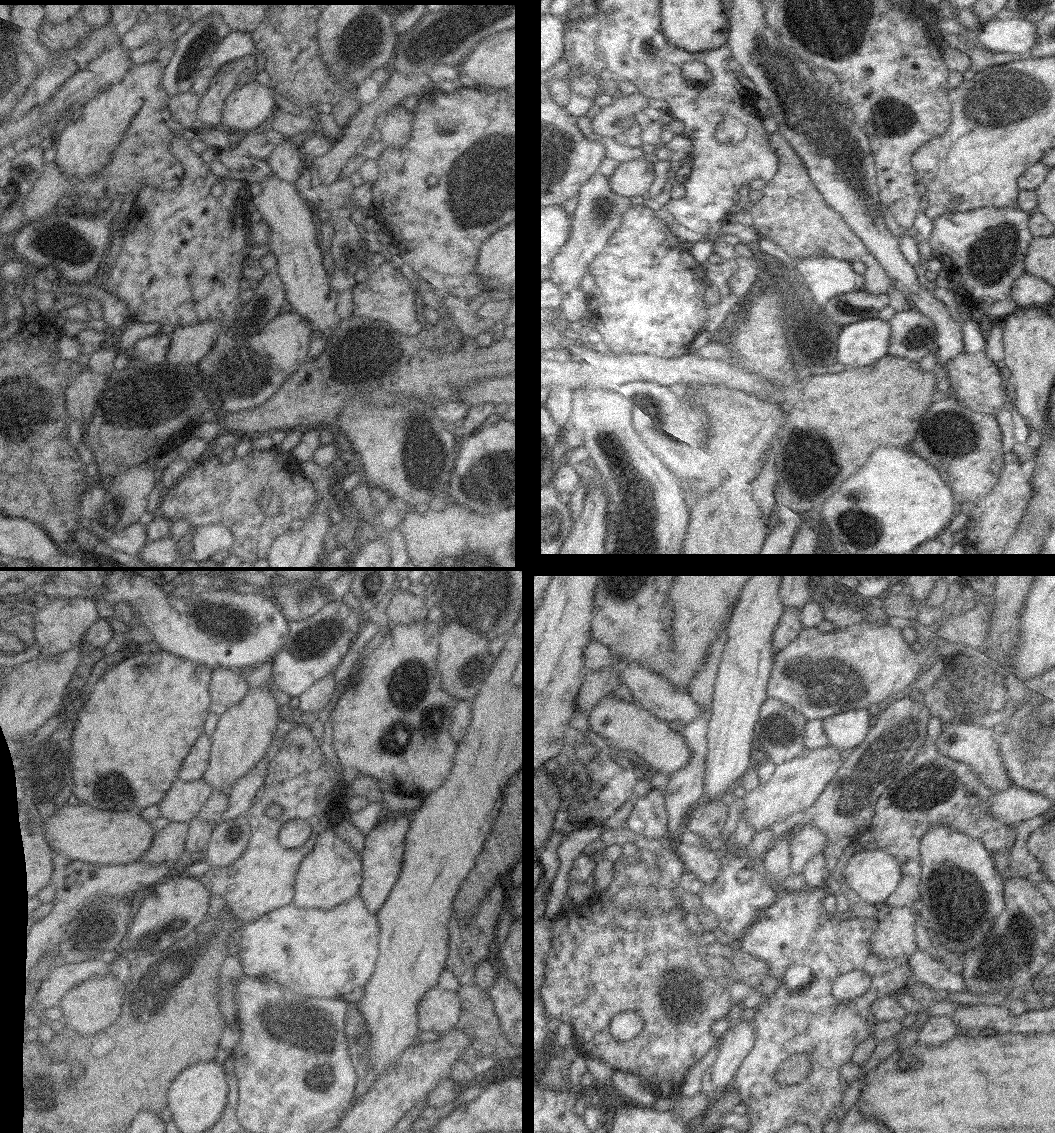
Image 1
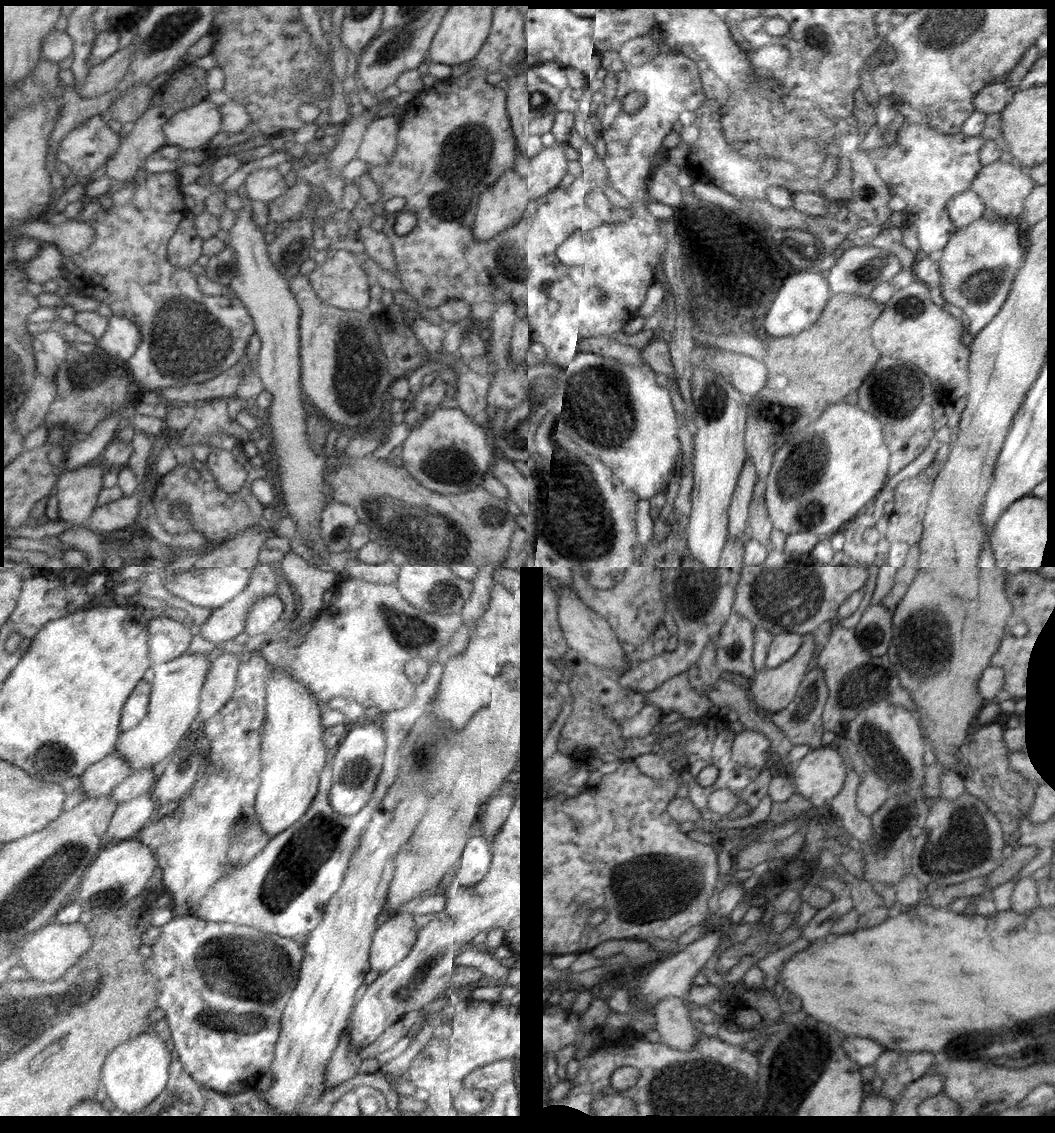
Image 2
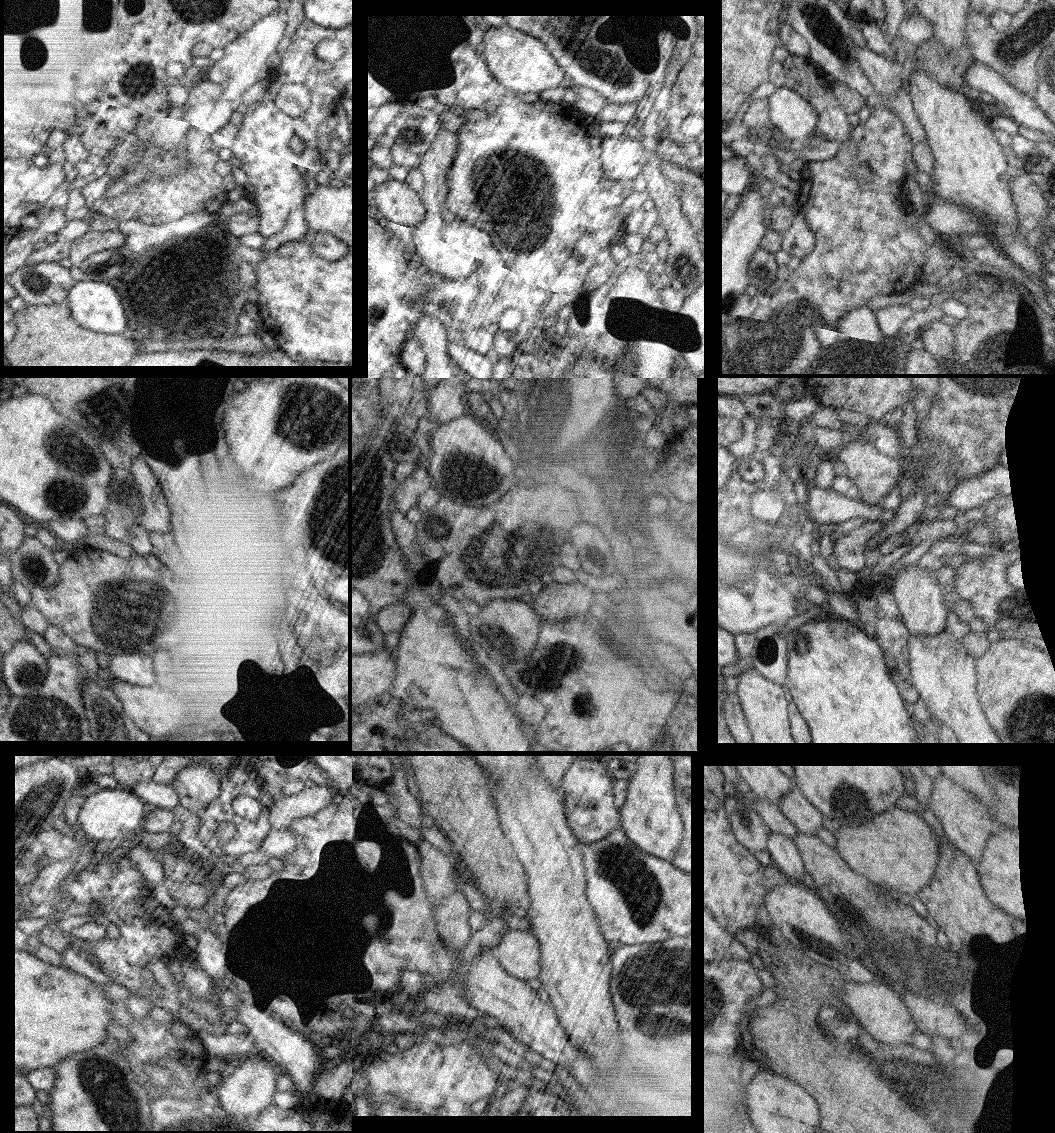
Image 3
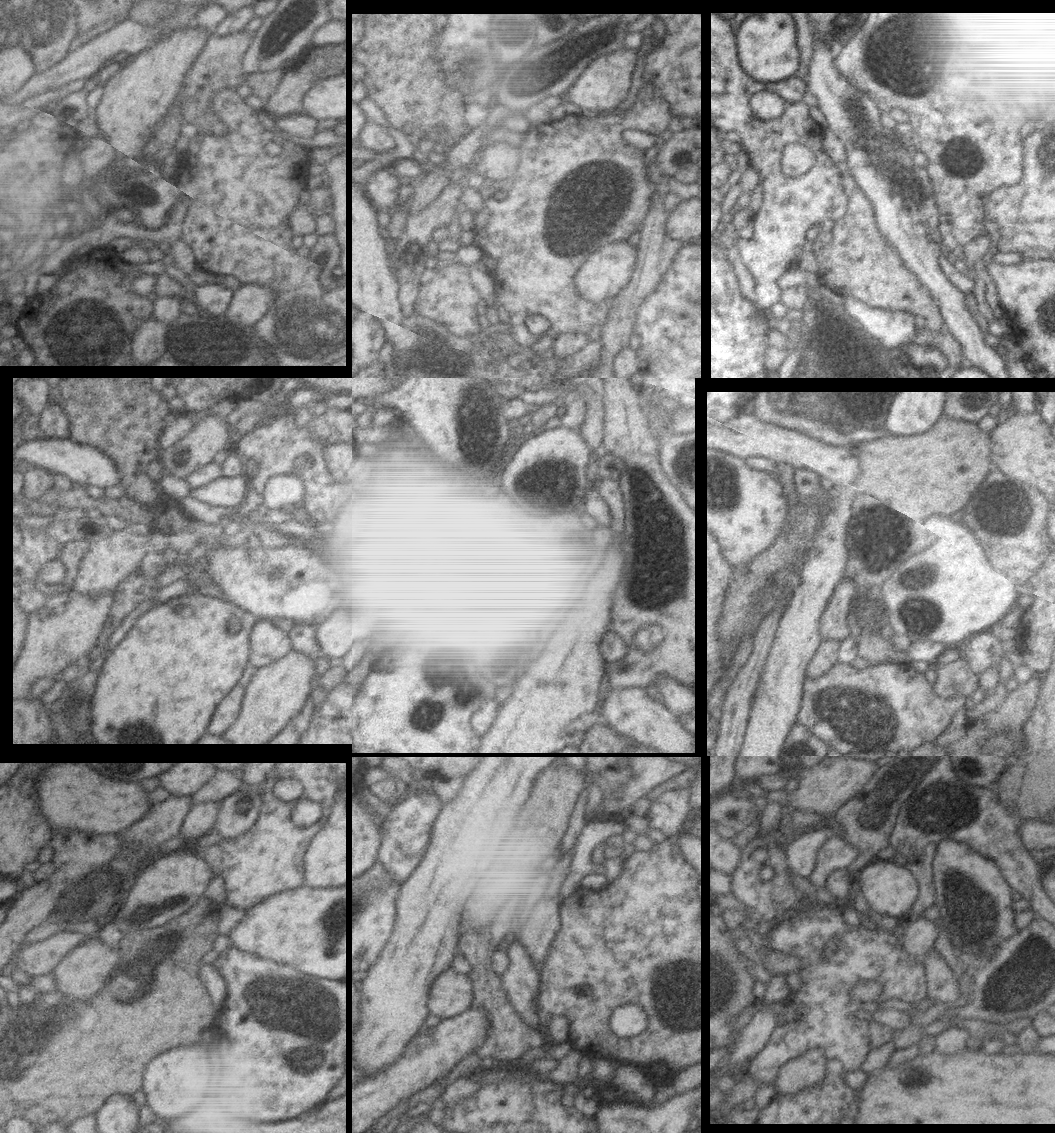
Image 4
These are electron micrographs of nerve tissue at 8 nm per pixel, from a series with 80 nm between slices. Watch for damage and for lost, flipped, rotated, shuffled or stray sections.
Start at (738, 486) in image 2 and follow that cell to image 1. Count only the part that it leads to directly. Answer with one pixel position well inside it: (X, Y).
(794, 592)

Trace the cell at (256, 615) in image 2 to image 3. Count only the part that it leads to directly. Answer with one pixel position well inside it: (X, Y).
(669, 658)

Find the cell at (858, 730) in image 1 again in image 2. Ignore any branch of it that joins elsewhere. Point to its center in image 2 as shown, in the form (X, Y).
(783, 647)

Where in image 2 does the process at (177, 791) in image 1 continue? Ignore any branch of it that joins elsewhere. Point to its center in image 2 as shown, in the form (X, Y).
(101, 780)

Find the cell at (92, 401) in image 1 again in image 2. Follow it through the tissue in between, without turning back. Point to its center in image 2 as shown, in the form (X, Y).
(44, 393)

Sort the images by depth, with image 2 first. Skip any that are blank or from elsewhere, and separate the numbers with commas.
2, 3, 4, 1

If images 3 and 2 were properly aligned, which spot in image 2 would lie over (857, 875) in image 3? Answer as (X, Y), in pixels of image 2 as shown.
(53, 825)

